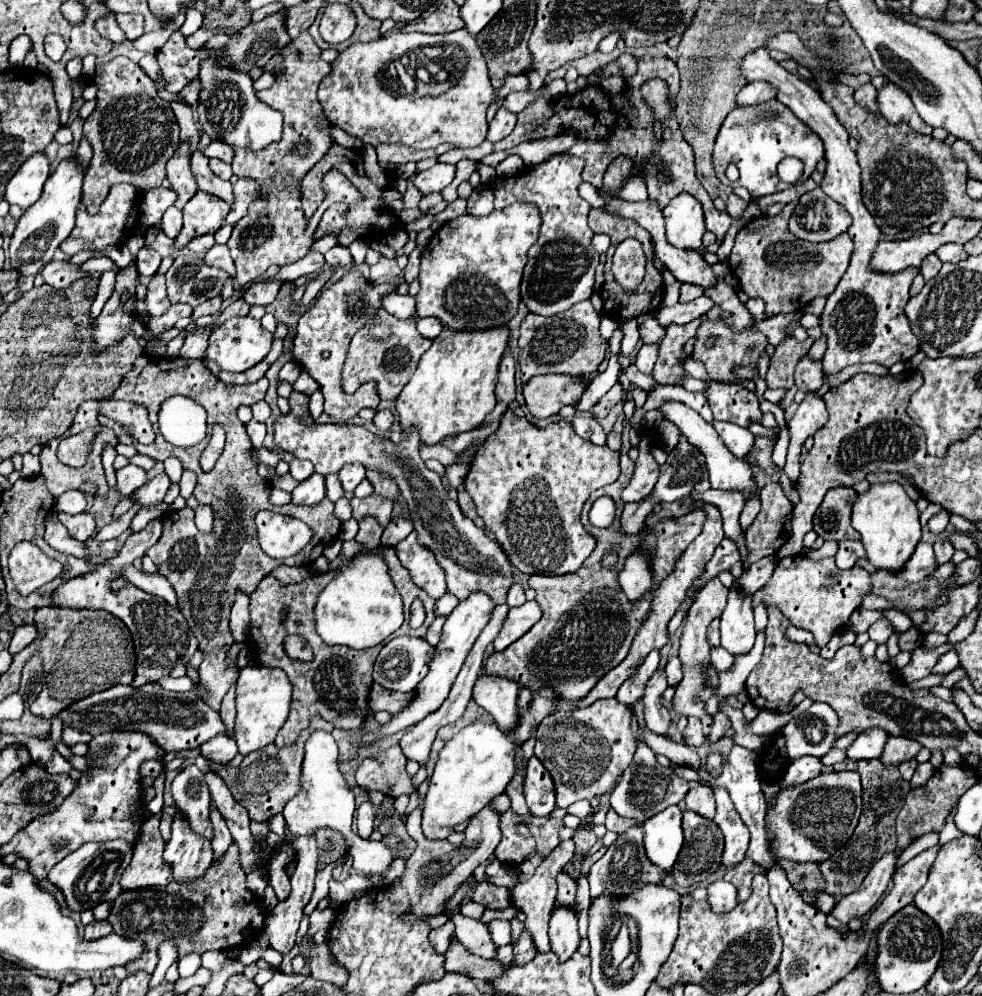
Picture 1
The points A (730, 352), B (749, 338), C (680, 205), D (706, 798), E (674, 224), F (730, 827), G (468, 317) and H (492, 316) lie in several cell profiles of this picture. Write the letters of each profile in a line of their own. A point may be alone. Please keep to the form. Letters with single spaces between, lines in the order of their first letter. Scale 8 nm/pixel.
A B
C E
D
F
G H

